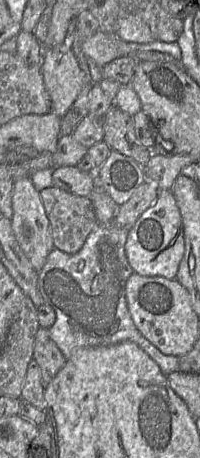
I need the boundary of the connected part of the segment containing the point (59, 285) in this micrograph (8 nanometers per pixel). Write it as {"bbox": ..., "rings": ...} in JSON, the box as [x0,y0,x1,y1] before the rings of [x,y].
{"bbox":[37,224,178,376],"rings":[[[99,224],[76,254],[67,254],[57,248],[51,250],[44,266],[37,272],[44,303],[56,314],[55,323],[48,331],[67,360],[81,348],[133,342],[168,376],[178,371],[178,357],[160,352],[138,331],[129,313],[125,286],[134,271],[125,252],[128,232],[127,229]]]}

